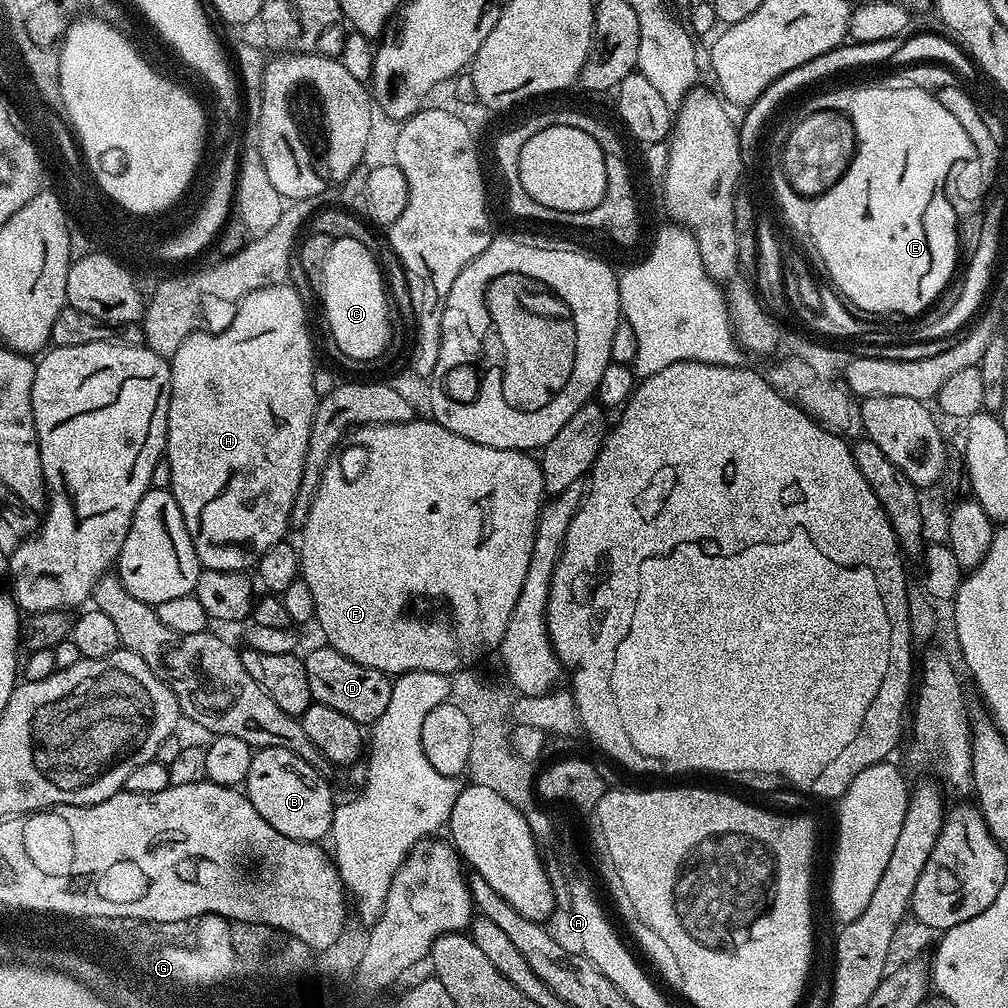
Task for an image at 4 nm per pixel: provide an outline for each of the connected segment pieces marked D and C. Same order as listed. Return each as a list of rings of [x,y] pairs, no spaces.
[[[327,646],[314,649],[309,656],[303,657],[303,661],[306,666],[306,682],[310,682],[310,694],[315,703],[339,710],[341,714],[346,714],[346,718],[361,726],[371,726],[378,718],[382,718],[392,693],[392,680],[388,673],[362,666],[346,658],[346,654]]]
[[[349,236],[332,241],[330,254],[326,254],[323,275],[326,292],[322,303],[328,332],[342,353],[354,359],[375,361],[383,357],[393,330],[388,319],[390,303],[385,273],[376,269],[376,256],[372,250],[369,245]]]

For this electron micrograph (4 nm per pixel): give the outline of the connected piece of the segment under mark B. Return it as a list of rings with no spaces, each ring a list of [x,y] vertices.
[[[261,748],[250,762],[246,795],[248,800],[286,838],[320,842],[332,831],[334,799],[332,788],[320,777],[321,769],[314,764],[307,764],[298,754],[281,748]]]

